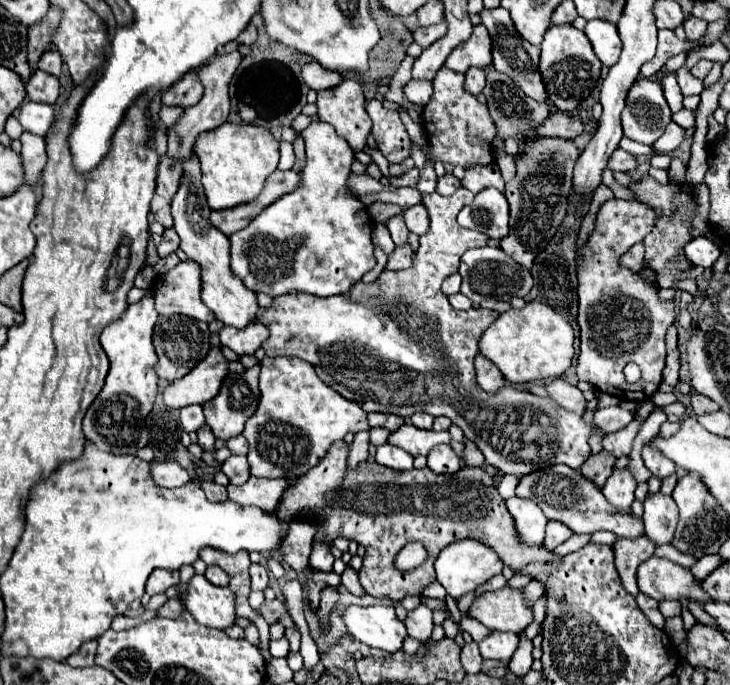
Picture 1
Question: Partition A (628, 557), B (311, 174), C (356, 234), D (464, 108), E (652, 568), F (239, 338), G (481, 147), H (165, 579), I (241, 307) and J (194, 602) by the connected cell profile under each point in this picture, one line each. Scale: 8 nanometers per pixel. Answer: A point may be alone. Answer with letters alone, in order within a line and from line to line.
A
B C
D G
E
F
H
I
J

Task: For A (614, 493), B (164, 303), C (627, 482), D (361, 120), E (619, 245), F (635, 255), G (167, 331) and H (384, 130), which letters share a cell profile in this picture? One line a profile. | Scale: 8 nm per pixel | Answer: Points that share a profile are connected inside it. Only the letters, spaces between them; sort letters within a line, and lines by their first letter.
A C
B
D
E
F
G
H

